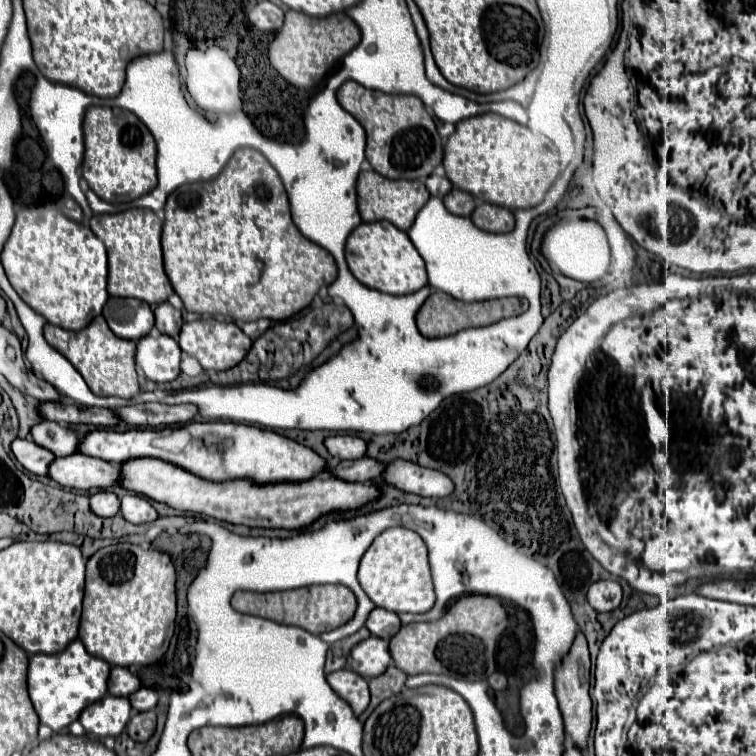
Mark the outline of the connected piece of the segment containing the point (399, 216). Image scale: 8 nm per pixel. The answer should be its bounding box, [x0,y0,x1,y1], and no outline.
[357,170,429,230]

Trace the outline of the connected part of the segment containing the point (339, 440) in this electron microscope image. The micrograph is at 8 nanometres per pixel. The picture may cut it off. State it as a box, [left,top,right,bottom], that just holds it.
[325,434,367,460]

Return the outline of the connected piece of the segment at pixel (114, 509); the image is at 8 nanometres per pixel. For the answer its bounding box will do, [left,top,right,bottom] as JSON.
[91,490,119,518]

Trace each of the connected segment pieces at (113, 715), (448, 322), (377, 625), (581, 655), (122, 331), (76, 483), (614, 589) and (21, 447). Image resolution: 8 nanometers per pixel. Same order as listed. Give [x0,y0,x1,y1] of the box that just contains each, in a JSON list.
[[79,696,131,736],[417,292,527,338],[365,608,401,638],[555,632,593,750],[103,298,155,340],[49,452,119,490],[587,580,621,612],[11,438,55,476]]

